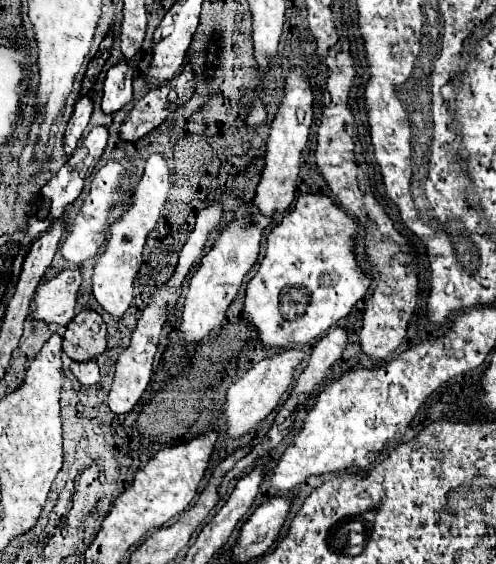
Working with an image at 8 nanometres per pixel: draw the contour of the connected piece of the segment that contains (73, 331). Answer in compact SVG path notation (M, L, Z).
M81 311L67 325L67 333L63 337L63 351L69 359L87 363L105 351L105 333L107 329L99 313Z

